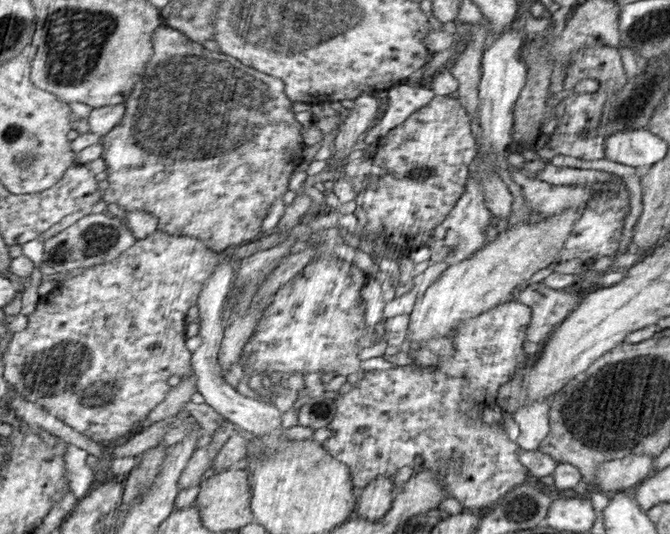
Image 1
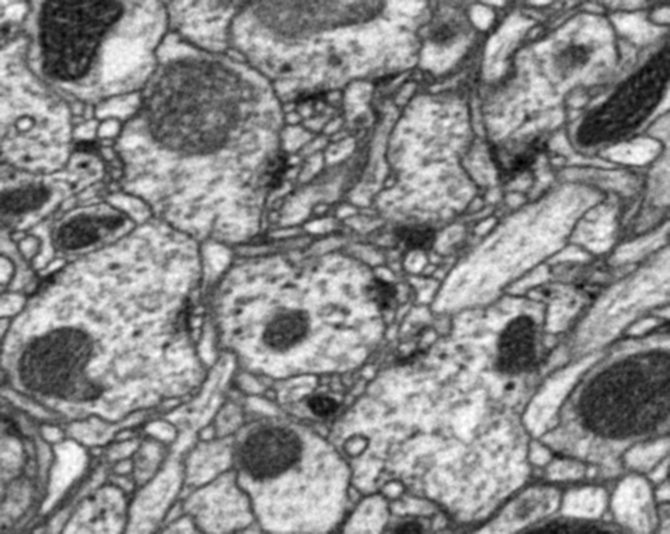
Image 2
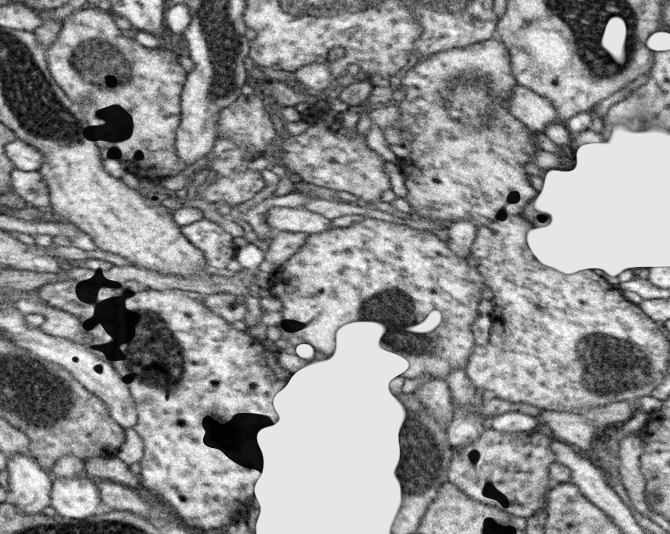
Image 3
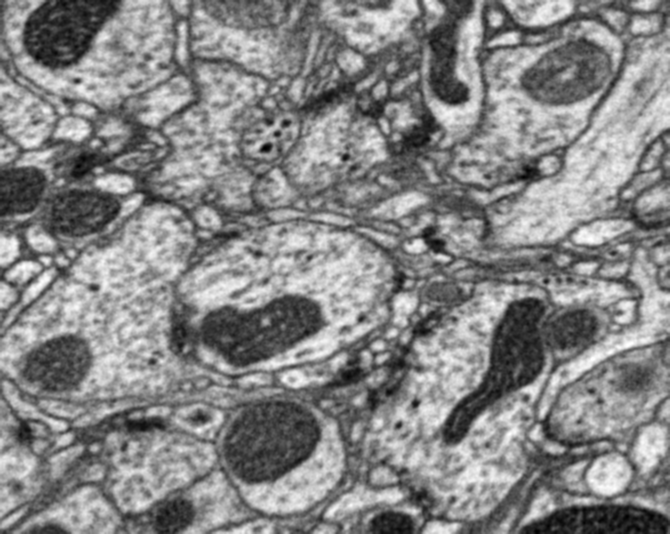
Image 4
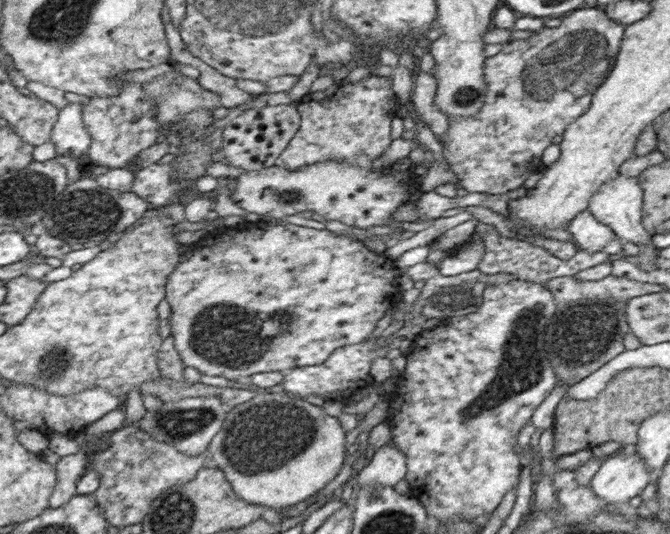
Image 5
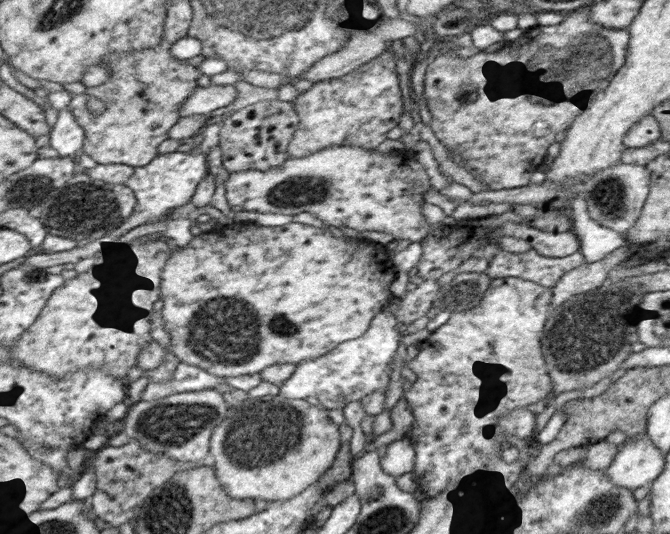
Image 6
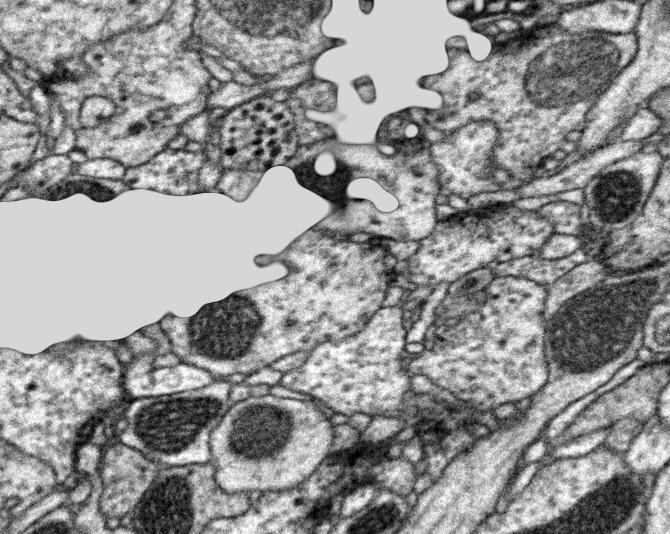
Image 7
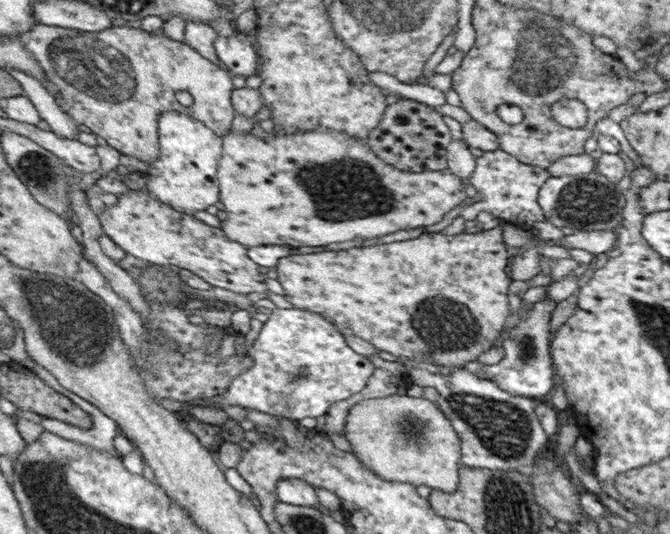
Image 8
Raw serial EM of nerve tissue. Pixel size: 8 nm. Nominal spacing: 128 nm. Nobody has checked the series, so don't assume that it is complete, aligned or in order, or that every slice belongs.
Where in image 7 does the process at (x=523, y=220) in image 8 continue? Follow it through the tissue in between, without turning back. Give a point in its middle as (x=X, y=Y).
(x=167, y=187)

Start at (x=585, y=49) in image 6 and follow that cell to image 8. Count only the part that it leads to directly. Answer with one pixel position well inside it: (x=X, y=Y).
(x=113, y=84)

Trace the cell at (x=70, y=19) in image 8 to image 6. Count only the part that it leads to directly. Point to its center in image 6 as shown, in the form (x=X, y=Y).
(x=616, y=12)

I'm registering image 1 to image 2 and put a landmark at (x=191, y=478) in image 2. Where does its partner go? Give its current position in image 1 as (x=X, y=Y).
(x=190, y=477)

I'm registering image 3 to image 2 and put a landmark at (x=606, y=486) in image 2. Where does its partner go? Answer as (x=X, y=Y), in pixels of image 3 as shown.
(x=63, y=488)

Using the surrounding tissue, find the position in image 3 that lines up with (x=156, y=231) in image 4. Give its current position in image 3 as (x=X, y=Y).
(x=516, y=240)

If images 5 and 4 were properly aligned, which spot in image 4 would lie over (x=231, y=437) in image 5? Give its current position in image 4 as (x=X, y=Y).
(x=232, y=436)

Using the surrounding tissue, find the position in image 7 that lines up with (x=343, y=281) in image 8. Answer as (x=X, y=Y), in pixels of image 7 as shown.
(x=325, y=277)

